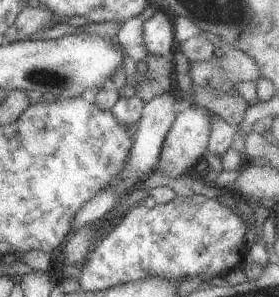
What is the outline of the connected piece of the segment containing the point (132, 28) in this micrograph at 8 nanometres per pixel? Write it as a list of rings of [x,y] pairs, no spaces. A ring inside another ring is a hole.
[[[137,16],[126,21],[117,36],[117,40],[126,48],[126,52],[136,61],[145,62],[151,52],[145,40],[145,16]]]

